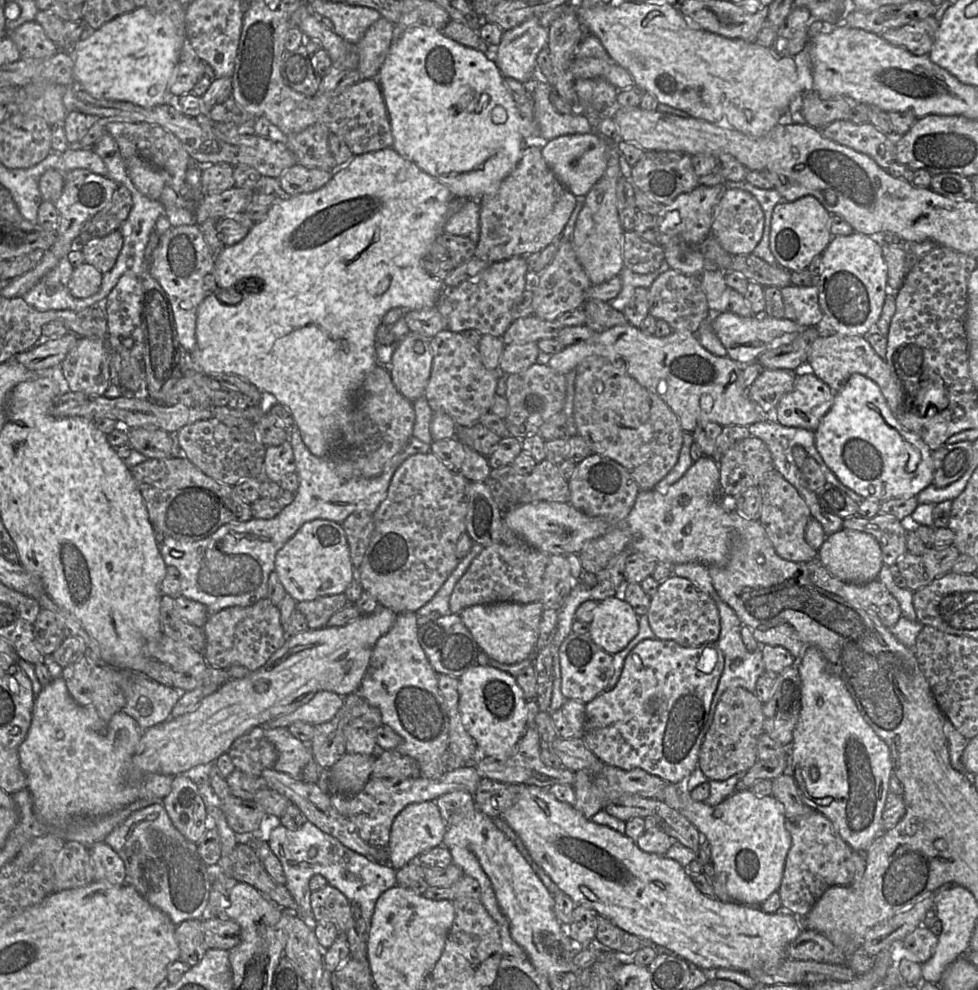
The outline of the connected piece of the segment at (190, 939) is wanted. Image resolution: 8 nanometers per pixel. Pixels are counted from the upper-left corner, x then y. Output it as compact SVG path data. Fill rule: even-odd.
M192 919L181 922L176 927L175 937L180 949L179 960L190 966L198 964L208 950L202 920Z

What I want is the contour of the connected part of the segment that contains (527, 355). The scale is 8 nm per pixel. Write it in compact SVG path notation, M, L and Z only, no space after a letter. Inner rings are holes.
M536 342L508 344L500 357L498 370L508 375L523 372L537 363L539 353Z

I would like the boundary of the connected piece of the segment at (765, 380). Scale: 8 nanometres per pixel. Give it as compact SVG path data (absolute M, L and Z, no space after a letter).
M763 369L747 390L749 399L766 415L773 415L781 398L792 390L797 371Z

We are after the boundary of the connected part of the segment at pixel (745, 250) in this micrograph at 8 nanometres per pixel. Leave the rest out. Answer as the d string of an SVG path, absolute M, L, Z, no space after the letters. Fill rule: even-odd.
M727 189L715 207L711 235L732 256L752 254L762 239L764 226L765 215L758 200L748 191Z

